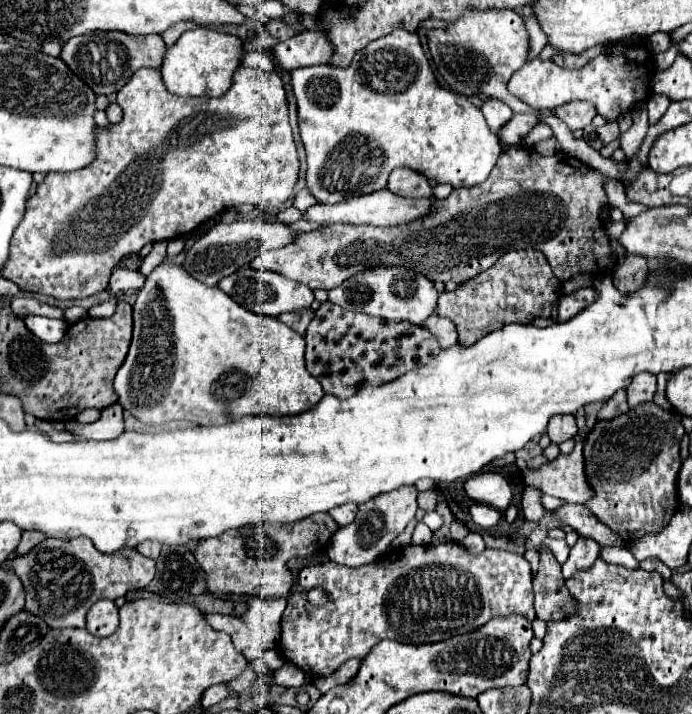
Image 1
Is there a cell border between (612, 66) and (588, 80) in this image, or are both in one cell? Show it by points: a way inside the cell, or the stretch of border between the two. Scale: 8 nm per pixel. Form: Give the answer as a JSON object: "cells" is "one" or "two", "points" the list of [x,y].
{"cells":"one","points":[[599,71]]}

